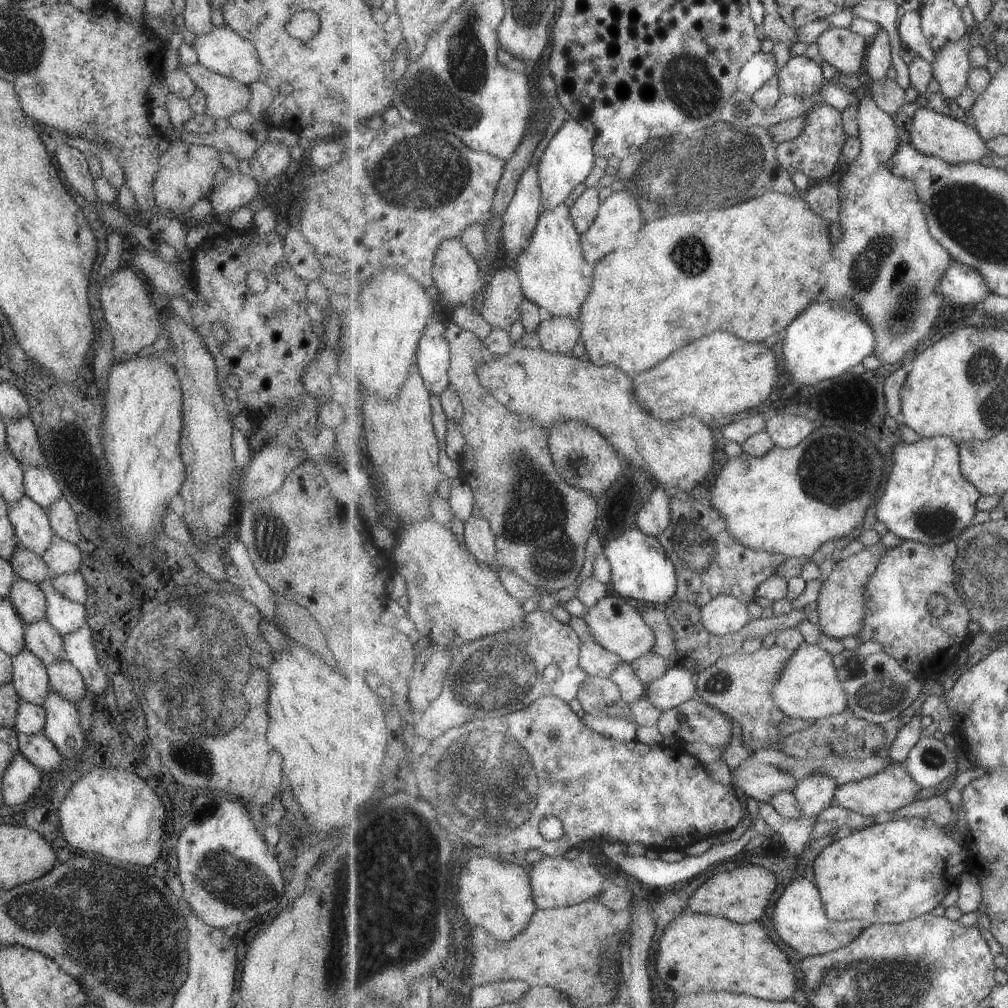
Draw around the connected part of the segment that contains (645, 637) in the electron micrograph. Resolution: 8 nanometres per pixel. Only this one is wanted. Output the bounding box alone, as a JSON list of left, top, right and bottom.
[585,592,656,663]

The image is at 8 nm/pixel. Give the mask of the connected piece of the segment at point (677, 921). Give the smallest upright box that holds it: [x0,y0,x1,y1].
[657,909,801,1000]

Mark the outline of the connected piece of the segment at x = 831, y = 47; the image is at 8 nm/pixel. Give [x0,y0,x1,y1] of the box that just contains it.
[817,27,869,75]

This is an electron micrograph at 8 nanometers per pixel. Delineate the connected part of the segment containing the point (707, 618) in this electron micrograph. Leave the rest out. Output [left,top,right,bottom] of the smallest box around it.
[702,595,752,635]

